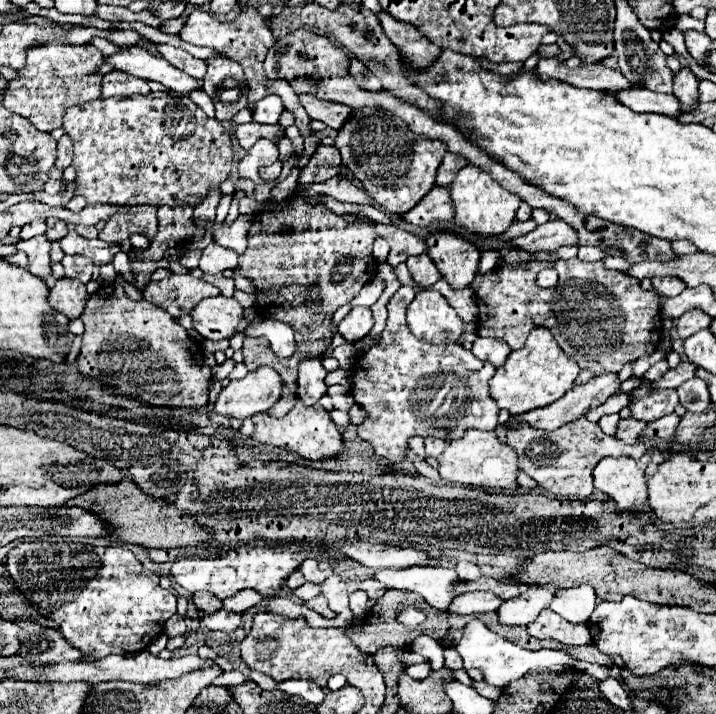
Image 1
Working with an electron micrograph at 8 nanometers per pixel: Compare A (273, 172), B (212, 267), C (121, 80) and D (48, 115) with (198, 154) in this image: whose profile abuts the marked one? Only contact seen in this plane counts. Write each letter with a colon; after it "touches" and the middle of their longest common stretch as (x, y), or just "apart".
A: apart
B: apart
C: touches (125, 96)
D: touches (66, 109)

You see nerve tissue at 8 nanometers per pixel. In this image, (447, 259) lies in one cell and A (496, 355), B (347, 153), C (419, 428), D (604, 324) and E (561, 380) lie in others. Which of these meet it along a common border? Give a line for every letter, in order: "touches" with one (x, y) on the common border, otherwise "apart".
A: apart
B: apart
C: apart
D: touches (474, 279)
E: apart

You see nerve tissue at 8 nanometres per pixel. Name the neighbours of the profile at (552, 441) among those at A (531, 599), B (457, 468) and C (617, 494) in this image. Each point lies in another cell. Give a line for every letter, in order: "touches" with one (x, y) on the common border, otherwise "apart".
A: apart
B: touches (516, 454)
C: touches (613, 457)

